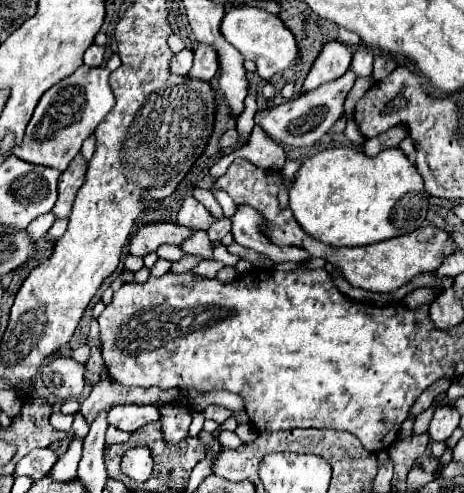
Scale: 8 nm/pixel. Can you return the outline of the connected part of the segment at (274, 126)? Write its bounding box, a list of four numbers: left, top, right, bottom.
[256,69,356,147]

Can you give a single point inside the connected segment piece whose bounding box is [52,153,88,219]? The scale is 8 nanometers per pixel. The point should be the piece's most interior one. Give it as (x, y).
(71, 180)

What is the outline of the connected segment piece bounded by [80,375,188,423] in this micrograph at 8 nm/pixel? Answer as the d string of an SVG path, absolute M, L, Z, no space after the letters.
M104 375L100 377L100 381L92 387L90 395L84 399L80 413L84 415L84 419L88 423L92 423L96 419L96 415L106 407L106 405L126 405L126 403L134 403L134 405L154 405L160 407L164 403L172 403L176 401L178 405L188 405L186 395L182 393L170 393L170 391L162 391L160 387L124 387L116 381L112 381L112 377Z

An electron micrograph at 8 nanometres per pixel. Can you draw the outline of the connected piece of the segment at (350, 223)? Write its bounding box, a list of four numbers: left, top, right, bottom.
[290,147,428,247]

